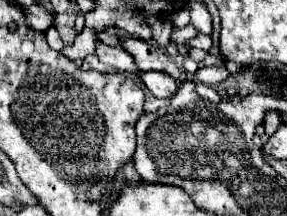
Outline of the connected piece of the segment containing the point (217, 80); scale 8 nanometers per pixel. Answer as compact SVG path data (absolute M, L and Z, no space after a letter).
M222 60L222 62L216 64L216 66L204 66L204 68L198 68L194 76L196 76L198 82L216 88L216 86L220 86L220 84L230 76L230 72L226 70L226 62Z

